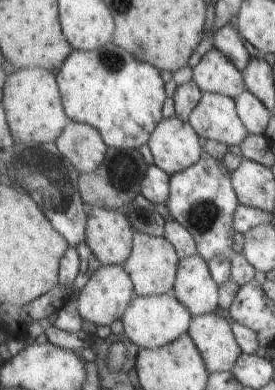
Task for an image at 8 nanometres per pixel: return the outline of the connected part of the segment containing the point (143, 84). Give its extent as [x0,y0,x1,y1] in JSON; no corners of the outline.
[58,43,167,148]

